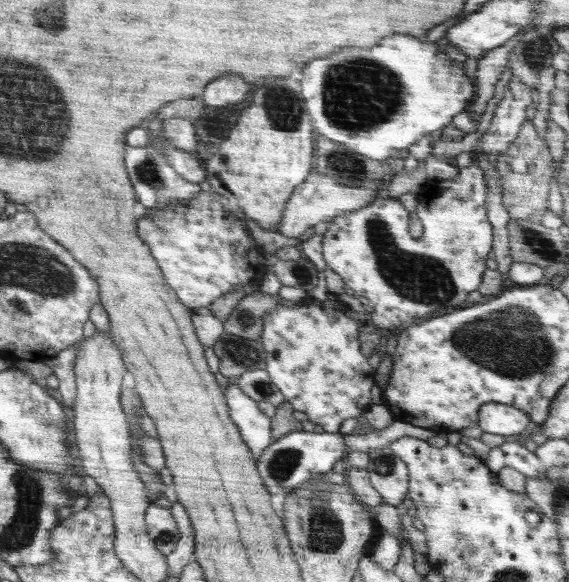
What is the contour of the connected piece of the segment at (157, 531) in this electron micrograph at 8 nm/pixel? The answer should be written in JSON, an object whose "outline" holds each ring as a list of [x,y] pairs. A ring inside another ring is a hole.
{"outline":[[[156,503],[146,511],[146,524],[149,536],[157,543],[161,553],[169,556],[176,550],[181,540],[181,532],[174,520],[172,509],[164,508]]]}

